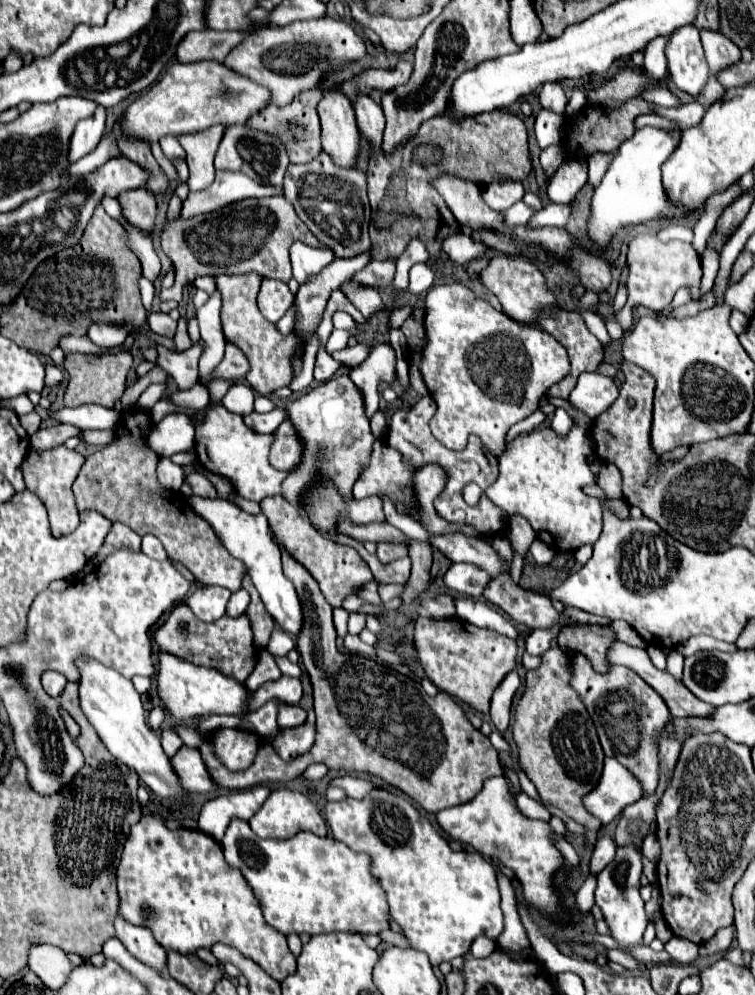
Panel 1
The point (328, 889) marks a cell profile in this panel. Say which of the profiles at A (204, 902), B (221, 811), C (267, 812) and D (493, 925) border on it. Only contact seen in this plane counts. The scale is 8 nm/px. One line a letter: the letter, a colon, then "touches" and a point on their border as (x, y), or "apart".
A: touches (252, 890)
B: touches (230, 821)
C: touches (285, 838)
D: touches (369, 868)

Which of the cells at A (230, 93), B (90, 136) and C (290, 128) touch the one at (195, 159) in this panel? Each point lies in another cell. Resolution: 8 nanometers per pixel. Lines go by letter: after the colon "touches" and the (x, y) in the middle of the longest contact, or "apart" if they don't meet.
A: touches (202, 130)
B: apart
C: apart

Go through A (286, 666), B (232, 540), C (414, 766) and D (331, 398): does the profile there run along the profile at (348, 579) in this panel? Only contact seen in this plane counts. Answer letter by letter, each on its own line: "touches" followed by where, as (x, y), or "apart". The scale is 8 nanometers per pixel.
A: apart
B: touches (268, 523)
C: touches (310, 573)
D: touches (292, 505)

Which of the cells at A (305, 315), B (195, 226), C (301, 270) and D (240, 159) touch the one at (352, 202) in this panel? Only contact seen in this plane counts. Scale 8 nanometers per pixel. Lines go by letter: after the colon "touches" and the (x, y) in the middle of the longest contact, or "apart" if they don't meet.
A: touches (354, 256)
B: touches (300, 219)
C: touches (331, 250)
D: touches (284, 174)

